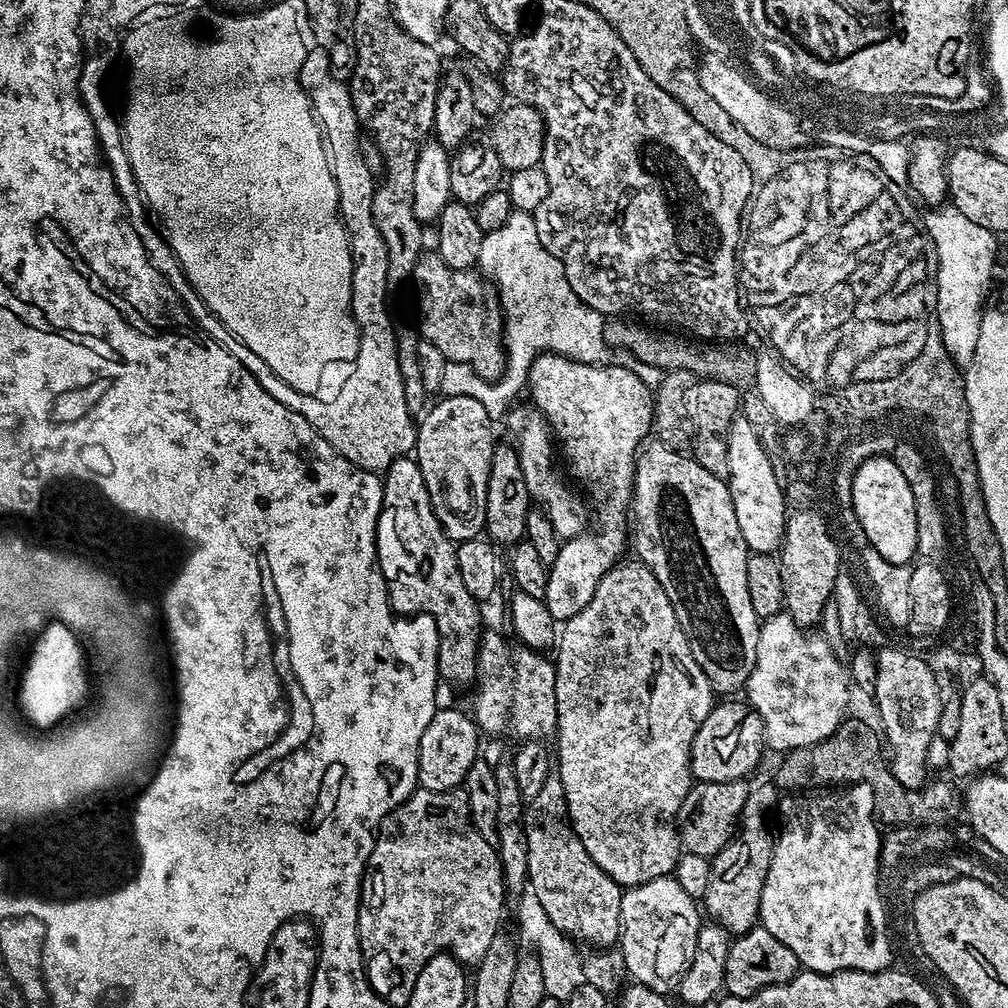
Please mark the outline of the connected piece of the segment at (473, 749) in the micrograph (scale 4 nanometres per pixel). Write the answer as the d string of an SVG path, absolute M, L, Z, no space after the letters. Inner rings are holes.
M441 707L430 718L426 734L418 746L418 784L419 787L435 792L449 792L451 788L461 787L474 762L481 755L480 739L482 733L475 720L467 711Z

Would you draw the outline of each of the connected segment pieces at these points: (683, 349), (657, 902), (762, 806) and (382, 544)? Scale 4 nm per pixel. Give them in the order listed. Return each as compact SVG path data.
M620 318L605 319L604 339L609 345L621 344L622 347L629 348L642 363L649 364L652 368L664 368L665 373L690 370L690 374L701 380L726 382L741 390L752 390L756 386L757 353L743 348L743 343L740 342L697 342L668 330L657 330L640 322L625 322Z
M671 875L659 876L656 880L651 880L645 884L638 885L637 888L627 889L620 897L620 939L618 941L618 947L622 955L624 955L624 965L628 971L629 977L635 983L646 986L650 990L655 992L662 992L665 994L671 993L672 991L679 989L680 980L686 974L686 970L690 970L690 962L694 958L694 946L698 946L698 930L702 923L702 917L700 917L701 909L698 907L697 901L690 898L690 894L686 894L686 890L682 890L682 886L678 886L678 882Z
M768 782L761 788L753 787L748 794L744 813L740 815L740 826L732 841L711 857L710 890L706 890L703 907L715 923L722 925L733 937L757 927L760 919L762 886L766 886L766 874L770 870L772 851L776 845L774 828L768 825L768 815L773 815L778 804L778 789Z
M411 455L402 456L394 461L386 475L383 477L384 485L384 507L380 510L380 517L376 519L376 559L380 562L380 572L384 575L384 580L388 584L388 602L392 606L392 611L404 618L414 616L432 616L438 630L438 638L440 645L436 651L435 671L438 673L441 681L449 680L452 684L468 684L471 685L476 679L476 652L480 648L480 638L482 635L482 621L480 619L481 605L466 590L466 586L462 586L462 574L458 574L458 562L456 561L456 544L444 533L443 526L438 522L438 518L432 509L430 502L430 494L426 490L426 478L422 478L422 470L416 465L415 459Z

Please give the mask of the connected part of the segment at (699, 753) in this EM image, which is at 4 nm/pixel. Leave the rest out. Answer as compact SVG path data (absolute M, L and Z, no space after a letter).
M728 698L725 704L717 703L702 722L692 743L692 774L700 782L726 782L744 780L747 772L756 768L760 755L766 752L764 723L751 704Z

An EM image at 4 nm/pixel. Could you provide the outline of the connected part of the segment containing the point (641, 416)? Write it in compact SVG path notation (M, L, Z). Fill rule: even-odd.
M545 352L537 356L528 371L526 388L529 393L532 391L531 403L546 418L563 459L564 456L568 459L567 471L570 476L570 471L572 471L571 479L581 480L584 483L583 495L590 501L591 511L592 508L596 511L596 533L593 536L581 534L565 539L561 543L554 562L549 567L548 585L543 602L558 622L574 618L574 614L578 614L578 610L582 610L582 606L586 606L590 598L594 598L594 590L598 590L600 579L611 568L615 568L623 557L620 555L624 552L624 543L627 540L629 543L630 540L630 505L632 488L636 484L636 457L654 428L652 423L653 389L647 388L643 378L628 368L604 367L583 364L572 360L569 356Z

